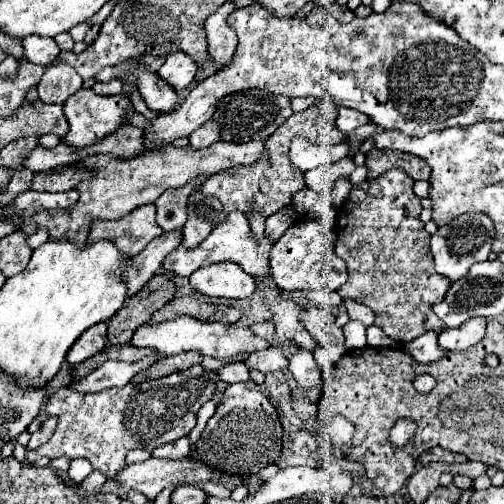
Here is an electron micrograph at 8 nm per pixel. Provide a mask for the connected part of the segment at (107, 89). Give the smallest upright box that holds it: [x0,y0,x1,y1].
[92,80,126,96]

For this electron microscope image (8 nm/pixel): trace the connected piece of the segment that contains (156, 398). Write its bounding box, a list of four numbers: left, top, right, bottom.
[24,364,218,480]

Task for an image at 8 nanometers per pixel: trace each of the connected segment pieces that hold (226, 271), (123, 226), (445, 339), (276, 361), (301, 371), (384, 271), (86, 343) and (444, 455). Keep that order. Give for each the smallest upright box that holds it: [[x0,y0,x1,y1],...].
[[190,264,256,298],[86,204,160,258],[438,318,486,352],[246,346,288,374],[288,348,322,392],[336,168,450,342],[68,324,106,364],[418,448,460,466]]

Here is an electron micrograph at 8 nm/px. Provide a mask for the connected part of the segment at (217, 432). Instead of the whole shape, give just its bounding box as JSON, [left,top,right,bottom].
[196,380,282,476]

